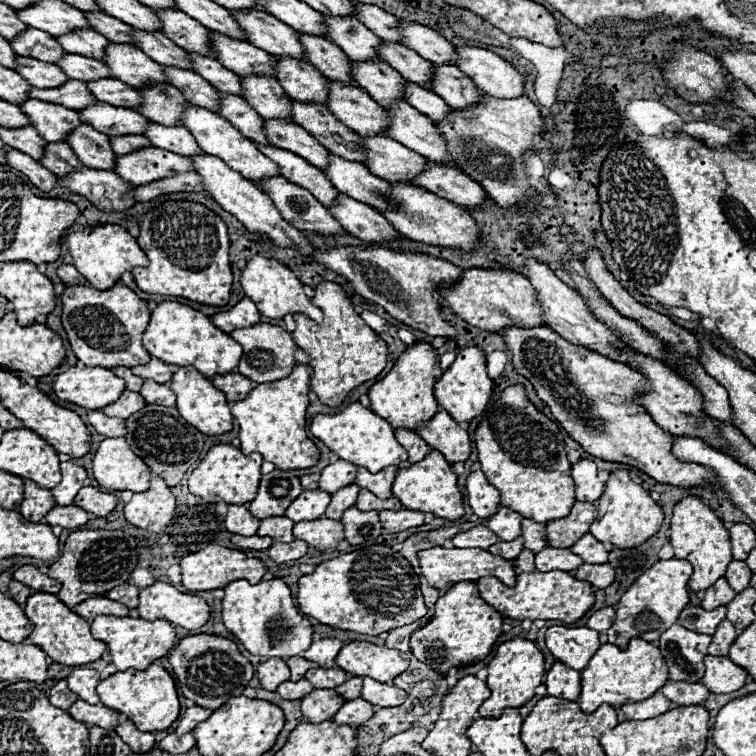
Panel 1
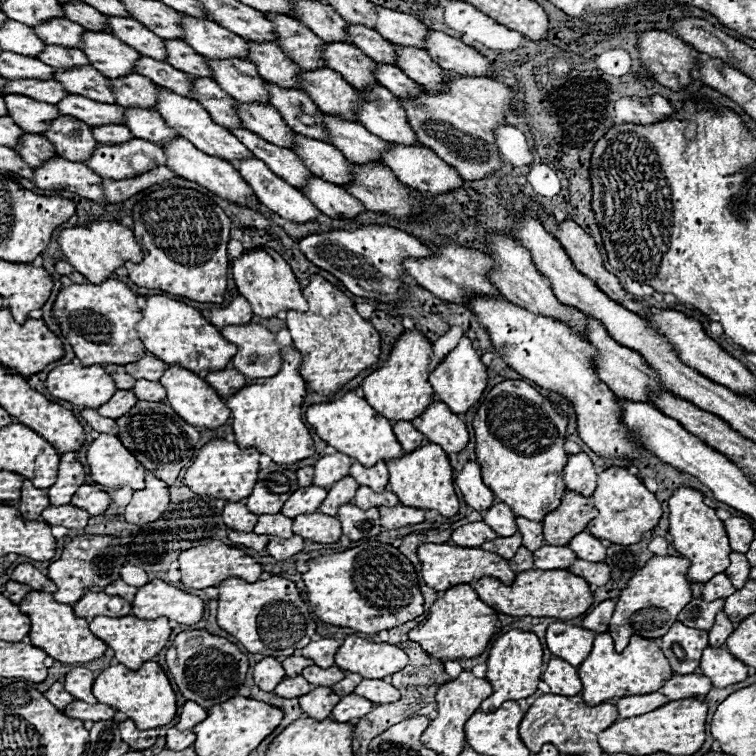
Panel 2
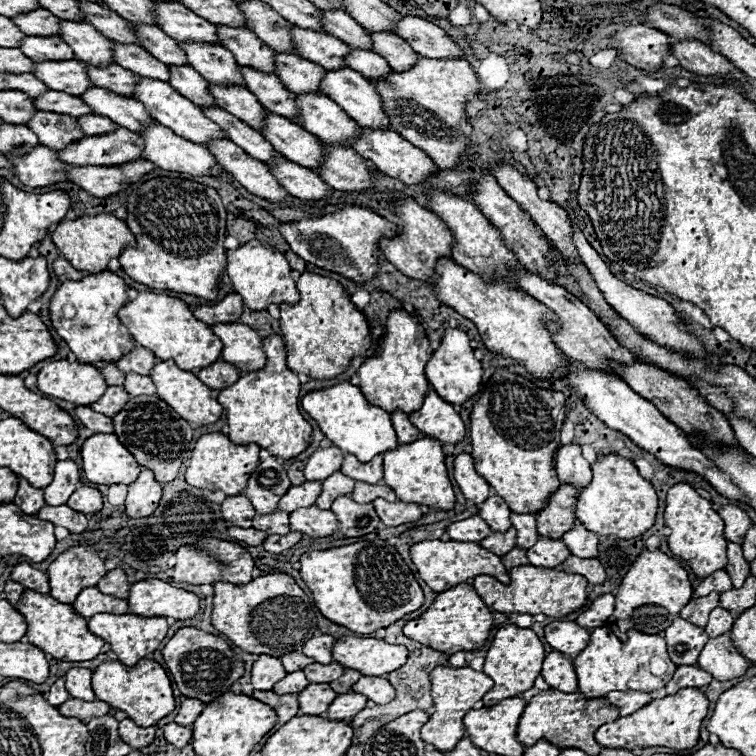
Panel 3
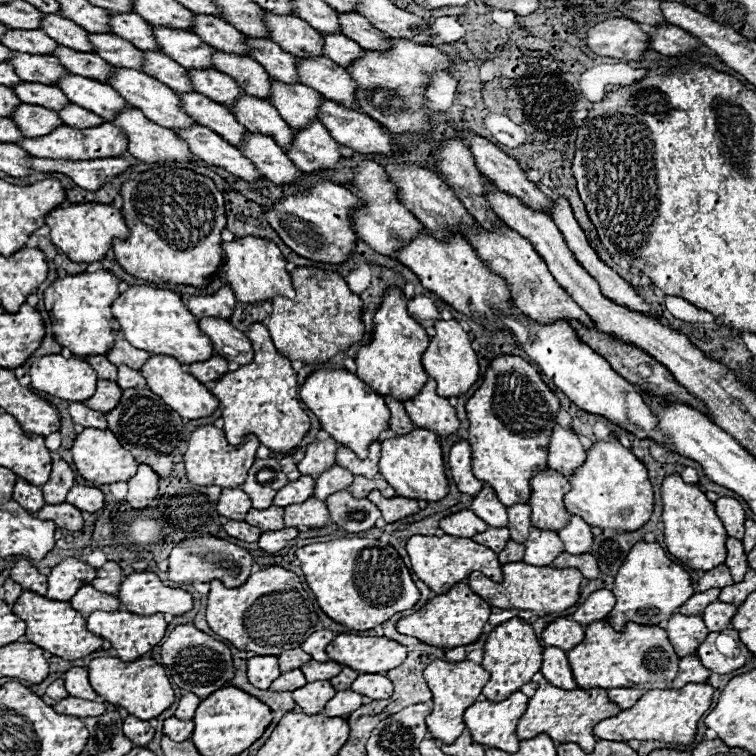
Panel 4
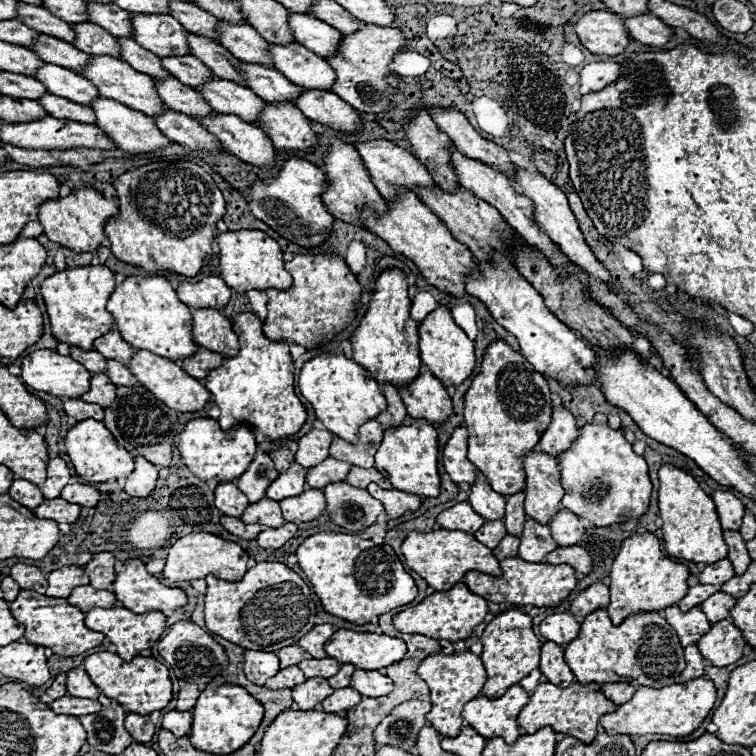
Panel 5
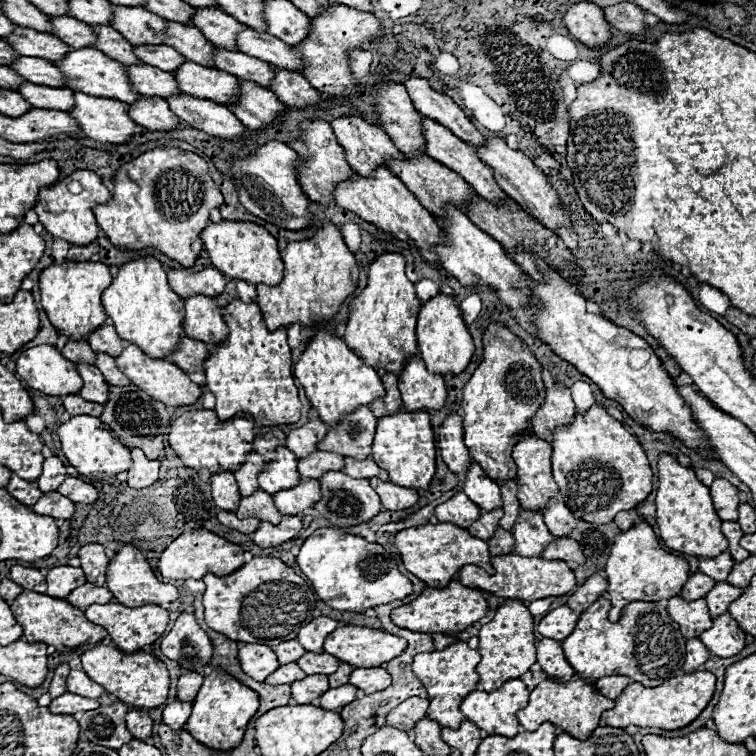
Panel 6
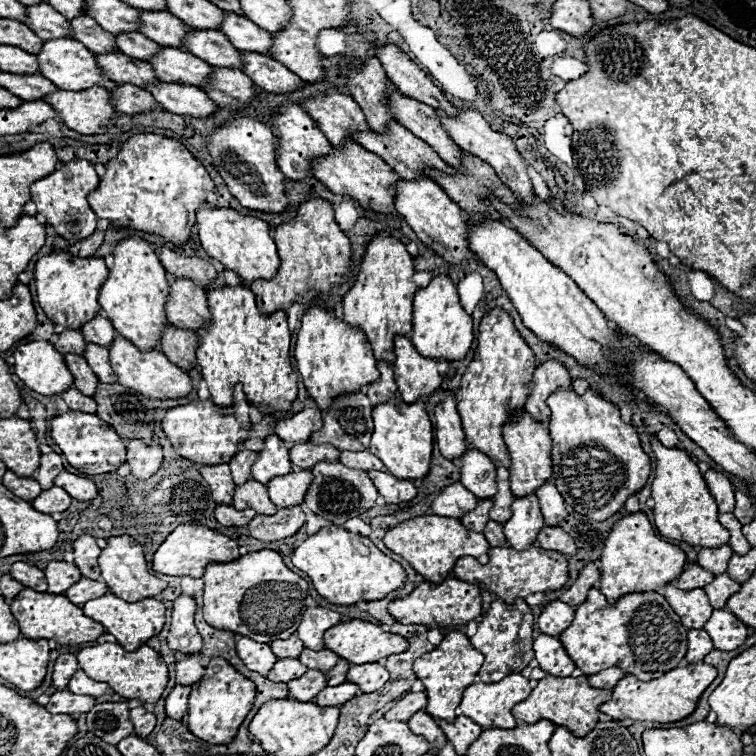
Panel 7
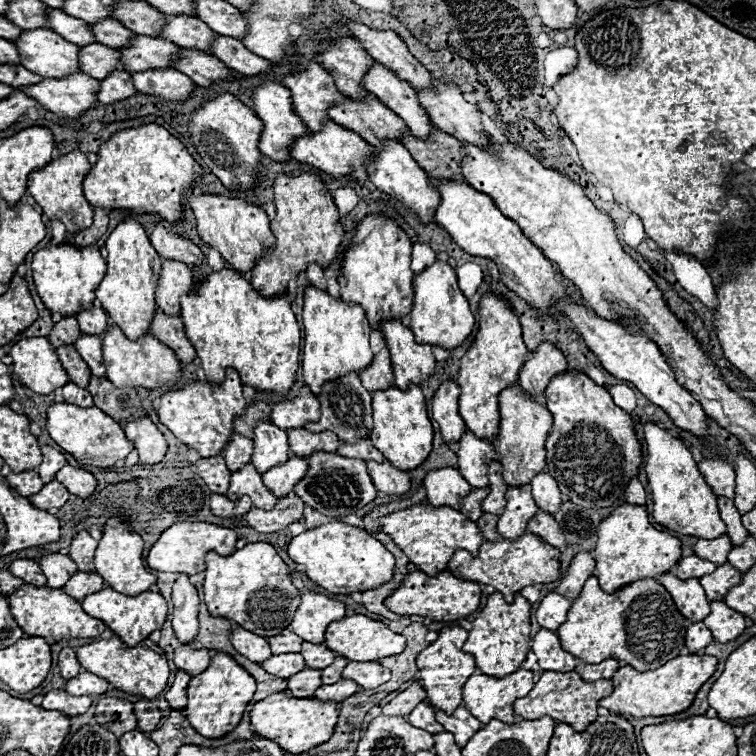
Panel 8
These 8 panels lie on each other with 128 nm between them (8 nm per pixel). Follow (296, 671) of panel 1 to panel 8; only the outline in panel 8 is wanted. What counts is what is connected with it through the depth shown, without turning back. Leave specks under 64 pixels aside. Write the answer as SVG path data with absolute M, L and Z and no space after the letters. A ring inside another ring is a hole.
M286 628L282 634L268 638L268 644L272 648L272 654L278 654L278 652L300 652L302 638Z

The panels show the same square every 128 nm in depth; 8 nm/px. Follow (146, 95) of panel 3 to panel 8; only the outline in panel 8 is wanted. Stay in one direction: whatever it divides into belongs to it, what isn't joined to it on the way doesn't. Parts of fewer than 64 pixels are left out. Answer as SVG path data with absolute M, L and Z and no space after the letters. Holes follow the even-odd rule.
M24 30L20 40L16 42L22 66L30 68L30 72L38 72L40 76L68 76L70 72L80 72L80 62L78 62L78 46L72 42L64 40L60 34L52 30Z

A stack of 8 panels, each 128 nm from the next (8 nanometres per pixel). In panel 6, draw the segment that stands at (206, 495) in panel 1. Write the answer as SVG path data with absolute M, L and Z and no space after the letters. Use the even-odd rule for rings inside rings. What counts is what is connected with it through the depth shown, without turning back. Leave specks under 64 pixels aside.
M194 410L184 412L180 418L176 418L170 426L170 446L176 450L184 466L194 470L210 470L210 474L220 472L236 472L244 462L246 456L252 452L254 442L254 420L250 416L244 418L230 418L230 420L218 420L216 412L212 410Z

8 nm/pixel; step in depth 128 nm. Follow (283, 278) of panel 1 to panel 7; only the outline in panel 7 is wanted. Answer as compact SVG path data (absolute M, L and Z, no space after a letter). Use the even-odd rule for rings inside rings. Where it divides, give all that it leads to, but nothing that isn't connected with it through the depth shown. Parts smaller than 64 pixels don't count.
M204 208L198 210L196 218L198 238L202 248L208 252L210 258L218 260L224 268L236 272L242 280L258 280L258 278L272 278L278 272L278 252L274 238L270 234L270 226L264 220L254 216L242 216L230 208Z

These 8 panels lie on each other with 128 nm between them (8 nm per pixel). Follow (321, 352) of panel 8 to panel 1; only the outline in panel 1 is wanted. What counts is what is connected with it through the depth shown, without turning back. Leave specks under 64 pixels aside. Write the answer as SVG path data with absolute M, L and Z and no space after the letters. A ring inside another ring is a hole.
M360 402L346 406L338 414L316 414L310 424L310 432L322 440L332 452L342 460L350 460L370 472L380 472L388 466L398 466L408 458L408 452L396 442L394 430L386 420L376 416L370 408L364 408Z

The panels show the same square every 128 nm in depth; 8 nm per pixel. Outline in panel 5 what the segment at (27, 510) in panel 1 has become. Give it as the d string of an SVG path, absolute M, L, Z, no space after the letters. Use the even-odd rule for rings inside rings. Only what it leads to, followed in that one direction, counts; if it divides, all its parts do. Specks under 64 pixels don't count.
M14 480L12 486L10 486L10 492L8 492L16 502L20 502L22 506L34 510L38 508L38 504L42 504L44 496L40 492L40 488L28 480Z

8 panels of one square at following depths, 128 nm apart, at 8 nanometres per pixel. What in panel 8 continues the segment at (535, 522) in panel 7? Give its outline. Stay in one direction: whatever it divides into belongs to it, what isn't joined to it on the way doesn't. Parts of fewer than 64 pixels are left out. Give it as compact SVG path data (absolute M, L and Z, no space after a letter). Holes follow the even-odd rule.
M510 486L506 500L506 510L498 518L498 532L514 540L514 536L522 536L522 532L526 532L530 516L534 516L534 512L540 512L540 508L532 500L530 486Z

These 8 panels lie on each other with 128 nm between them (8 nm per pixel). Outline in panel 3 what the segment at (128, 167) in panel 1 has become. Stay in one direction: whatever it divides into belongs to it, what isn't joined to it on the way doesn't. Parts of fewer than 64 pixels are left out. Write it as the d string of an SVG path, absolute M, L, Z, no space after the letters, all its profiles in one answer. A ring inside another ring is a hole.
M126 128L102 136L86 136L58 152L60 160L74 166L122 166L142 160L142 136Z

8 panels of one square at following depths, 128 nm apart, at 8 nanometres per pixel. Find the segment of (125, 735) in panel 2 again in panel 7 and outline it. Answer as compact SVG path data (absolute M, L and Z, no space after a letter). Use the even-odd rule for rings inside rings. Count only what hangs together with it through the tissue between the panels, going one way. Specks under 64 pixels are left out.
M138 706L130 710L130 722L134 724L134 734L140 738L146 738L156 726L156 716L152 712L146 712L144 706Z

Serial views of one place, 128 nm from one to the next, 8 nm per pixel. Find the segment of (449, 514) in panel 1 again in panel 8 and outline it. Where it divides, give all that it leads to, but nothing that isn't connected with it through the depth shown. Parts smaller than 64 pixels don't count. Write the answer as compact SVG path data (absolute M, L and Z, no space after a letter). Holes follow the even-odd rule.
M396 386L382 392L374 392L372 408L374 408L374 430L370 434L370 440L374 448L378 448L384 454L384 458L390 460L390 464L394 464L394 468L402 468L404 472L418 468L432 452L432 434L434 434L420 386L410 386L406 392Z

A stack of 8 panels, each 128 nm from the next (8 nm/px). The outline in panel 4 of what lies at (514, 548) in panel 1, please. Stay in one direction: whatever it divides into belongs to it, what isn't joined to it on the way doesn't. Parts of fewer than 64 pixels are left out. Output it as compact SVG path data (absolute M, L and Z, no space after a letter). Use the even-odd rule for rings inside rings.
M490 528L478 536L472 536L472 540L478 540L478 544L486 544L486 548L494 552L502 552L506 542L510 540L508 528Z

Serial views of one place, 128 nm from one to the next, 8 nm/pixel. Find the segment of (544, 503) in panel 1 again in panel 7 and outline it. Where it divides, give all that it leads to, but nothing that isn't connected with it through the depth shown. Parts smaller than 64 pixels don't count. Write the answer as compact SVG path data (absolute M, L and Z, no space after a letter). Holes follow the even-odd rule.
M492 308L480 322L478 350L460 382L458 412L470 448L486 452L494 464L502 464L504 468L510 466L510 458L502 440L502 426L510 418L510 412L524 408L526 396L530 394L530 376L534 374L534 368L536 358L514 328L512 318L502 308Z

